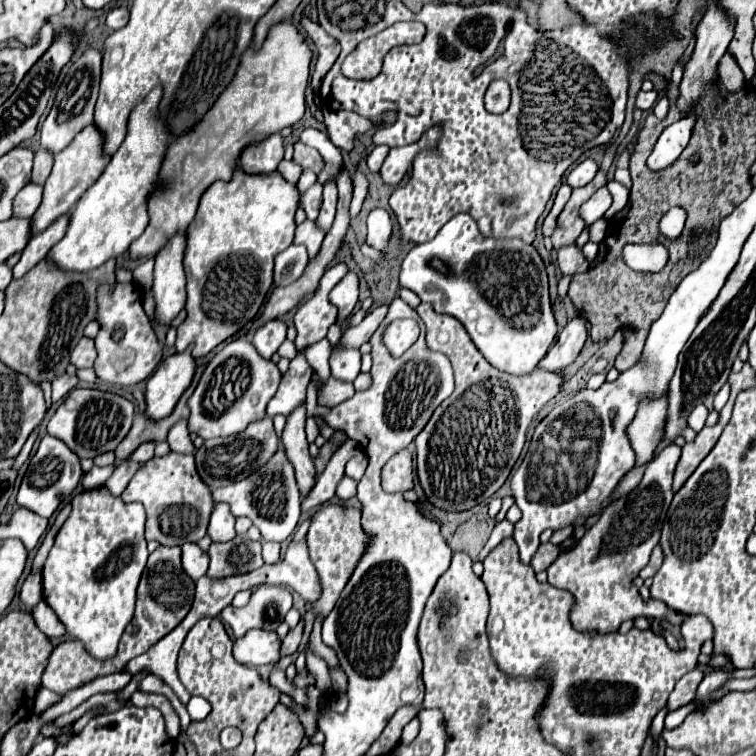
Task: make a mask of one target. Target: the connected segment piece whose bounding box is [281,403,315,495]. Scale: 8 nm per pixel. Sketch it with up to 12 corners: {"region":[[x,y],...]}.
{"region":[[301,403],[289,417],[281,445],[301,495],[315,483],[305,437],[307,411]]}

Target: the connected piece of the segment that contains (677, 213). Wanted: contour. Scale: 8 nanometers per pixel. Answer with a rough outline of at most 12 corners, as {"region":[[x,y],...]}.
{"region":[[679,207],[661,219],[659,233],[669,241],[679,239],[687,219]]}

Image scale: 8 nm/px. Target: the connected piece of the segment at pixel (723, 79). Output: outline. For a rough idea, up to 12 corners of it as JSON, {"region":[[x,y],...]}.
{"region":[[725,53],[719,62],[719,82],[730,92],[745,86],[735,59]]}

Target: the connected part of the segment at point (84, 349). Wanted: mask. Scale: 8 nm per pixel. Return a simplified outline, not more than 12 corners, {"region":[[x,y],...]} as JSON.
{"region":[[83,337],[71,353],[71,363],[93,367],[97,357],[91,337]]}

